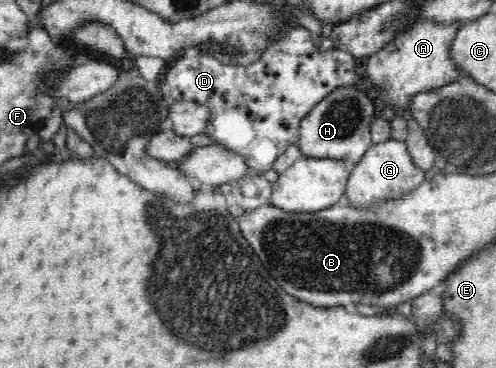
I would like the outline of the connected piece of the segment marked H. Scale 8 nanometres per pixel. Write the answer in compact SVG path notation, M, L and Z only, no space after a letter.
M354 88L336 89L321 100L299 128L299 140L303 158L342 160L348 166L357 163L372 144L370 124L375 120L373 99Z

